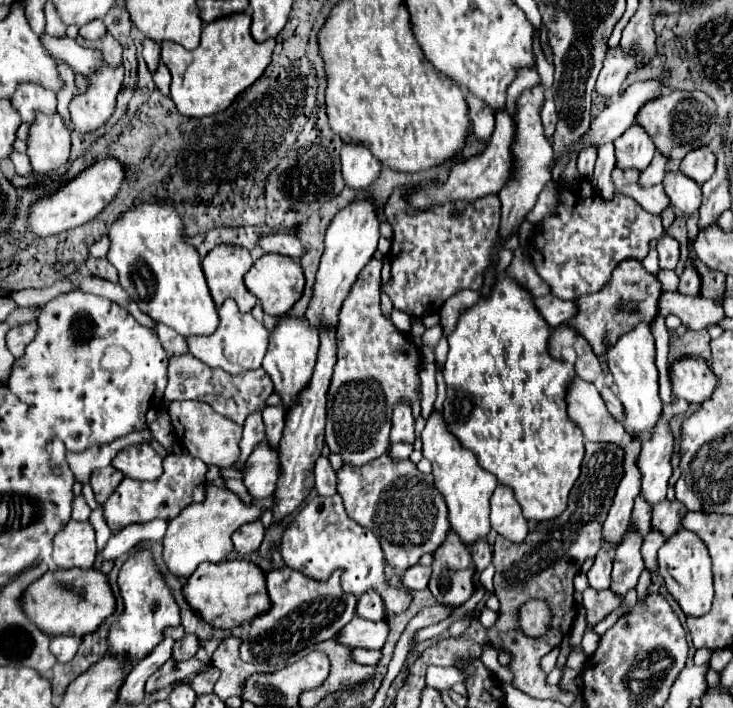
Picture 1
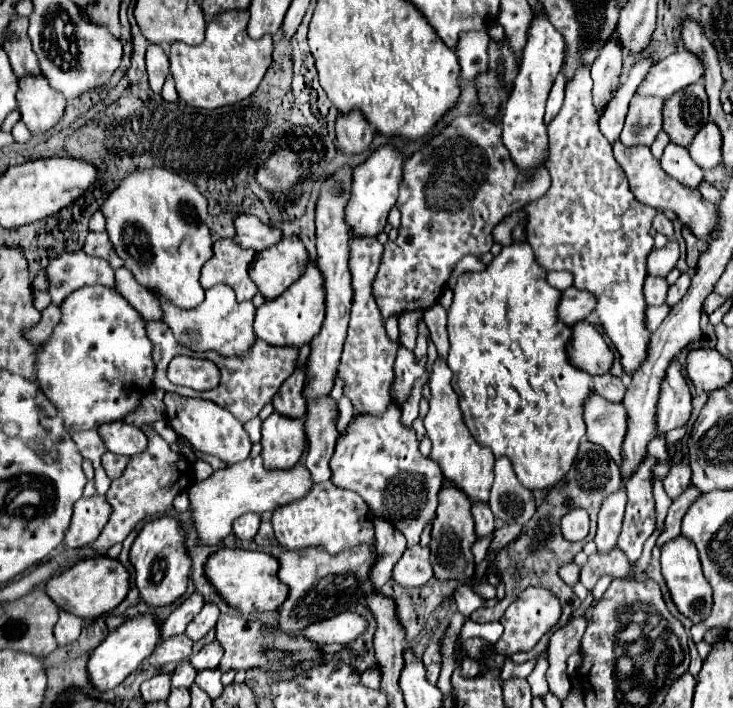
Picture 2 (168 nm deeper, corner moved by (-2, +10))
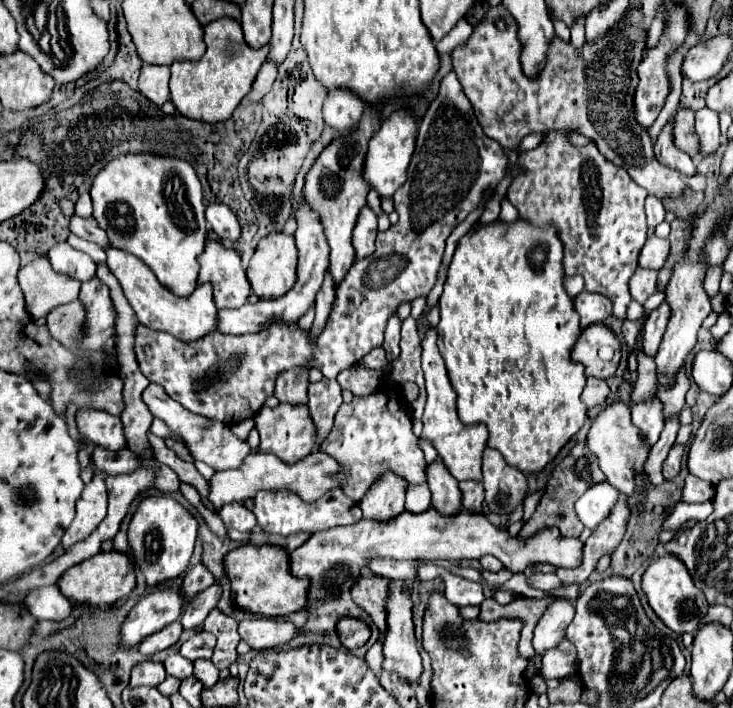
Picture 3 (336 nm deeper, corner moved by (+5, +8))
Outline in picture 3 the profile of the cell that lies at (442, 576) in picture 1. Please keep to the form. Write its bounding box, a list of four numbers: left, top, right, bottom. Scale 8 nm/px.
[427,460,463,516]

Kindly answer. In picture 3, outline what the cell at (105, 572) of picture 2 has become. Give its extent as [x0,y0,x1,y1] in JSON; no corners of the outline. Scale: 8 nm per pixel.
[57,550,135,606]

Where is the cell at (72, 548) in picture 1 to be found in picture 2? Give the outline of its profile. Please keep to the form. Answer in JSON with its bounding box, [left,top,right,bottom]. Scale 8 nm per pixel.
[64,494,112,548]

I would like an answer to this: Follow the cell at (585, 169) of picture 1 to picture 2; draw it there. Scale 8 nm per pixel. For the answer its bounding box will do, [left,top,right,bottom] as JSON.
[592,34,622,112]

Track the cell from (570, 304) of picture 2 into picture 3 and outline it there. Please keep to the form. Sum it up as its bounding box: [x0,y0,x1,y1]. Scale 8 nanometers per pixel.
[573,292,611,328]

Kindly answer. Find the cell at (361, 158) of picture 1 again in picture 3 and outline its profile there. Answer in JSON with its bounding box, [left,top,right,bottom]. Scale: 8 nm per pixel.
[323,90,365,134]

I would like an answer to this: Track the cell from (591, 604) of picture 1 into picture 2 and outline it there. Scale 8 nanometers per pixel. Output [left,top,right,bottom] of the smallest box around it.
[580,548,630,590]

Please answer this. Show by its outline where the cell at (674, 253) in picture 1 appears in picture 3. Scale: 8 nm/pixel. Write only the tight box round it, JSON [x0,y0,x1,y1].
[645,196,665,228]

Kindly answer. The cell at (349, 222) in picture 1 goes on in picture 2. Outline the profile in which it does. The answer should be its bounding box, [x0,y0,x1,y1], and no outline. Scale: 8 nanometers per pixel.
[346,144,404,236]

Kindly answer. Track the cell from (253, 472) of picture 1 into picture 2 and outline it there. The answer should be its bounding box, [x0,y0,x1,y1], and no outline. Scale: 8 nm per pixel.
[262,412,308,468]

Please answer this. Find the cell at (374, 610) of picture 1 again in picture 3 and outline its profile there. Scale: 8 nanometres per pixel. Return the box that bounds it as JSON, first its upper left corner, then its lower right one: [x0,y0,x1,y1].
[359,472,405,520]

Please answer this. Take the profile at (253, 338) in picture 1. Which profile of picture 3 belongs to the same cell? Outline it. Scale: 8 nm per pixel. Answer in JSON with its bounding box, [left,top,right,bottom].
[107,248,217,342]

